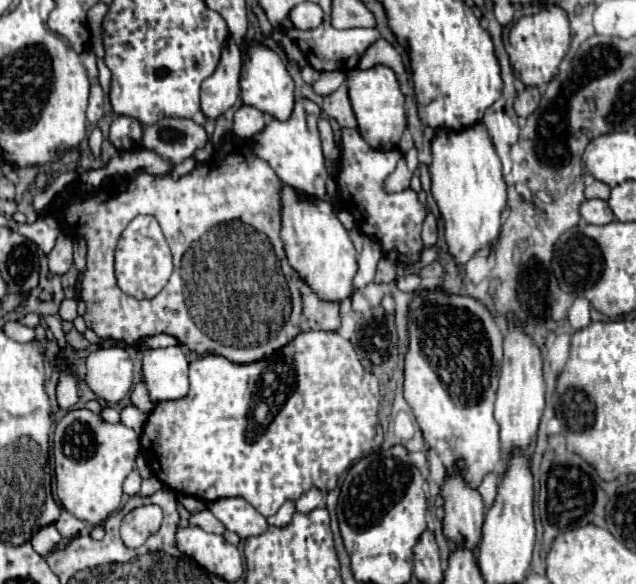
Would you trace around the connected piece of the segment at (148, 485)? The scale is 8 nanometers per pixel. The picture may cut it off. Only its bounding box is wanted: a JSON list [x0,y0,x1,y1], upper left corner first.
[137,476,163,498]

